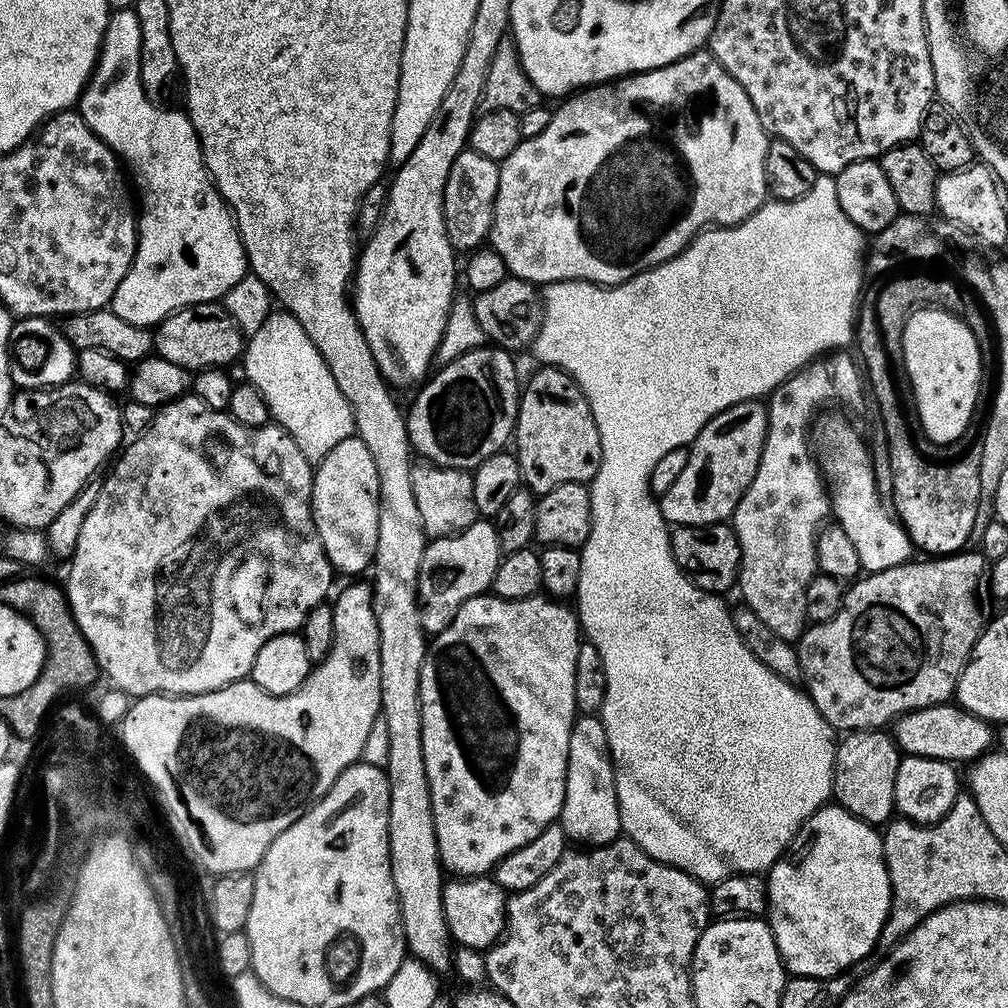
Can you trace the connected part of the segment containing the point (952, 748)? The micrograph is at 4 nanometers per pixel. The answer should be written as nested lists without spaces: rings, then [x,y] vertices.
[[[955,702],[935,704],[922,710],[907,712],[895,721],[895,728],[894,744],[901,753],[922,758],[938,758],[956,766],[975,762],[994,748],[993,725],[973,712],[967,712]]]

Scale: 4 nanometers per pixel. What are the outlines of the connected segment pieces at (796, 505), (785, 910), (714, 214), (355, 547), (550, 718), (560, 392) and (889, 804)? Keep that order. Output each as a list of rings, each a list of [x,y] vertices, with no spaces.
[[[836,350],[831,354],[825,354],[813,360],[810,364],[805,364],[796,371],[793,376],[789,376],[787,380],[783,380],[767,397],[768,433],[764,439],[764,449],[760,455],[760,465],[754,474],[754,478],[750,482],[750,486],[744,491],[744,496],[740,499],[738,506],[733,510],[730,517],[730,527],[736,531],[736,537],[740,543],[740,575],[738,577],[738,589],[740,588],[741,594],[744,595],[743,603],[750,610],[754,610],[754,614],[758,614],[758,618],[762,618],[762,622],[766,622],[766,626],[772,627],[775,632],[782,634],[782,638],[791,641],[795,641],[806,627],[806,586],[810,586],[810,582],[818,575],[818,565],[816,563],[817,532],[821,525],[825,523],[823,520],[826,519],[827,516],[830,516],[830,492],[826,487],[826,481],[814,459],[814,453],[810,447],[809,436],[812,421],[817,415],[818,410],[831,405],[828,404],[831,400],[860,400],[863,396],[866,396],[866,384],[862,379],[861,365],[857,363],[855,359],[852,361],[851,358],[847,356],[848,354],[847,351]]]
[[[868,823],[862,828],[862,838],[848,838],[846,846],[848,852],[840,850],[838,864],[832,864],[834,870],[824,872],[828,876],[820,878],[816,872],[816,880],[804,880],[800,886],[792,886],[792,894],[768,896],[766,919],[772,927],[784,967],[792,976],[836,976],[876,948],[876,939],[880,937],[882,926],[892,908],[892,887],[884,861],[884,842],[881,833],[875,832],[875,827]]]
[[[711,51],[691,52],[661,68],[649,72],[634,72],[631,76],[619,77],[615,82],[593,84],[572,94],[559,109],[553,111],[550,126],[529,140],[521,139],[519,146],[504,160],[499,161],[500,181],[494,206],[490,247],[506,262],[509,273],[519,280],[528,280],[537,286],[553,284],[559,280],[585,280],[588,284],[611,286],[631,280],[640,272],[670,260],[692,243],[701,230],[709,226],[731,226],[740,224],[752,216],[765,203],[769,195],[766,174],[766,154],[770,133],[754,110],[754,102],[738,86],[738,82],[723,66],[712,57]]]
[[[352,435],[315,465],[312,477],[312,521],[318,530],[324,552],[333,569],[340,572],[369,571],[376,559],[378,514],[380,513],[380,483],[378,466],[366,450],[366,442]]]
[[[481,594],[472,596],[466,601],[462,607],[456,612],[451,613],[448,625],[437,634],[431,637],[428,644],[428,652],[424,655],[422,662],[422,674],[420,675],[420,717],[422,718],[422,754],[426,762],[426,768],[440,768],[440,772],[450,772],[450,792],[430,792],[430,802],[432,803],[432,813],[434,814],[434,830],[438,838],[438,850],[440,851],[441,865],[449,873],[455,874],[460,878],[471,878],[473,876],[483,876],[491,873],[499,864],[502,858],[509,856],[514,850],[518,850],[522,846],[526,846],[526,842],[530,842],[534,838],[538,838],[538,834],[542,834],[542,830],[547,824],[557,823],[560,811],[564,805],[564,795],[566,794],[566,770],[568,769],[568,751],[570,750],[570,734],[572,733],[572,723],[575,722],[578,715],[576,699],[574,698],[574,662],[578,658],[578,650],[582,643],[582,629],[579,619],[571,607],[568,608],[567,603],[561,602],[556,598],[549,598],[544,594],[535,596],[527,596],[521,600],[503,600],[501,596],[495,594]]]
[[[537,367],[537,372],[523,385],[520,393],[520,409],[516,415],[514,455],[520,464],[520,479],[523,487],[533,494],[543,494],[566,482],[588,484],[598,474],[600,459],[604,456],[602,442],[594,414],[576,379],[563,368]]]
[[[887,731],[847,733],[836,745],[836,764],[832,768],[832,796],[835,803],[859,820],[887,821],[896,807],[894,773],[897,763],[898,752]]]

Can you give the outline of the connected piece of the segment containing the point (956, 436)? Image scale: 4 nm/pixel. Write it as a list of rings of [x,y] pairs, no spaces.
[[[920,306],[912,317],[902,324],[899,351],[904,352],[904,368],[912,383],[912,396],[916,399],[916,412],[924,432],[936,444],[955,445],[969,431],[972,411],[976,408],[976,398],[980,392],[980,344],[972,333],[972,328],[957,313],[945,312],[935,306]]]

